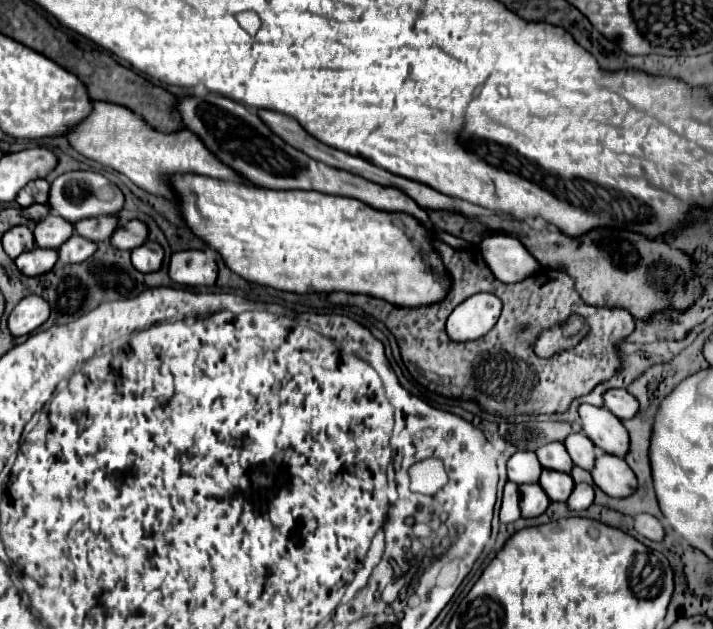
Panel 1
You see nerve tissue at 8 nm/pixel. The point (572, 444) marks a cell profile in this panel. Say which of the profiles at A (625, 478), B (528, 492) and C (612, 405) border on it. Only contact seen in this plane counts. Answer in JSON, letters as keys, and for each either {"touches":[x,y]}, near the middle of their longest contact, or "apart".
{"A":{"touches":[594,460]},"B":"apart","C":"apart"}

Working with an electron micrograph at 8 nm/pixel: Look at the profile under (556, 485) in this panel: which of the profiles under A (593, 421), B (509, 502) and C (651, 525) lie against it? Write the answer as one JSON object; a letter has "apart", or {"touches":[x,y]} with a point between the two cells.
{"A":"apart","B":"apart","C":"apart"}

